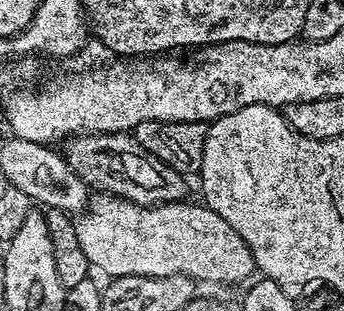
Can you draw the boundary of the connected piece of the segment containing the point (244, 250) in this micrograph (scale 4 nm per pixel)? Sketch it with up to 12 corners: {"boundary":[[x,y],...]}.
{"boundary":[[98,193],[76,219],[106,277],[255,272],[228,221],[186,201]]}

